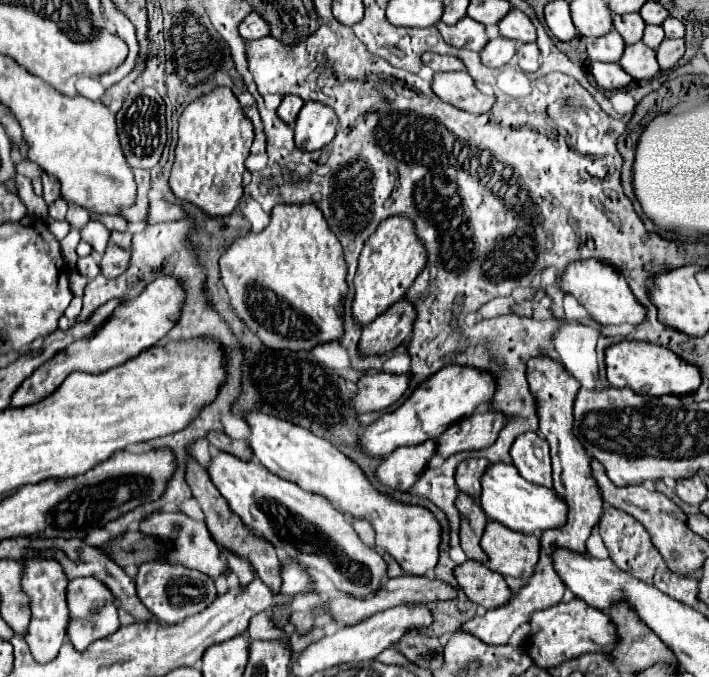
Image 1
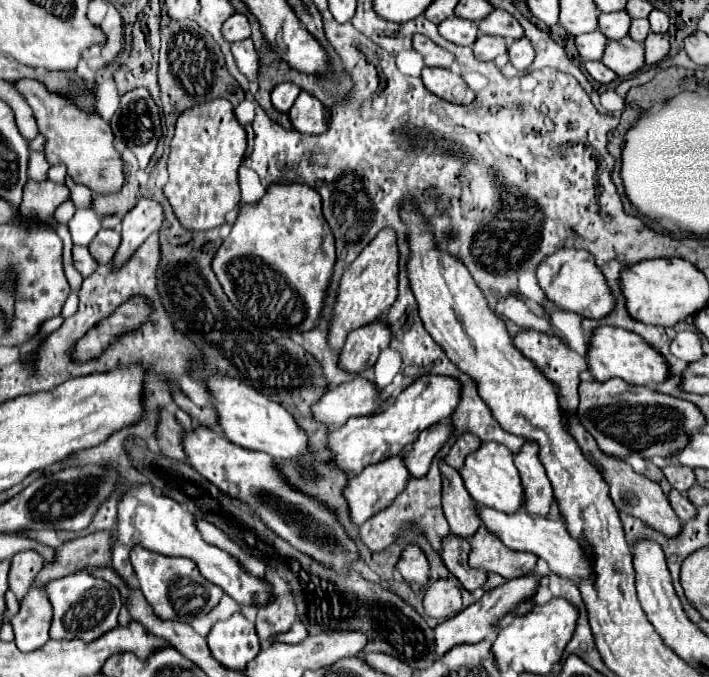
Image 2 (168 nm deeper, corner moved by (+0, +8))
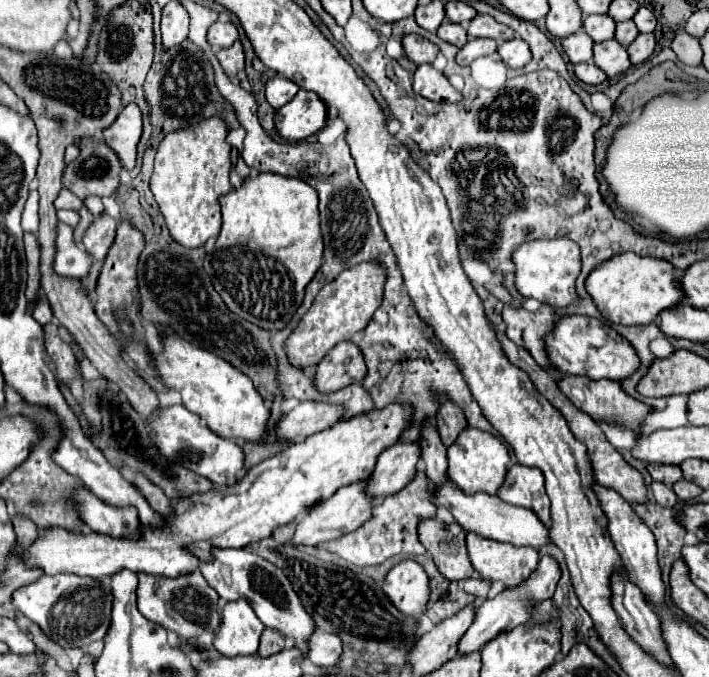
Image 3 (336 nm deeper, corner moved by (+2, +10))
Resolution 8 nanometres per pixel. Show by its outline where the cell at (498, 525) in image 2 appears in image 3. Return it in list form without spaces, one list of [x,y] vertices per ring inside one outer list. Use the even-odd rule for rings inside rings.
[[[453,482],[443,484],[433,492],[433,502],[437,506],[445,506],[457,520],[459,526],[463,526],[467,532],[475,532],[481,534],[483,538],[489,540],[497,540],[497,542],[507,542],[513,546],[533,546],[533,548],[541,548],[543,544],[551,542],[551,534],[549,534],[549,526],[545,526],[537,514],[533,514],[527,508],[517,508],[517,506],[509,506],[507,502],[501,502],[499,496],[489,496],[489,494],[463,494],[461,490],[457,490],[453,486]]]

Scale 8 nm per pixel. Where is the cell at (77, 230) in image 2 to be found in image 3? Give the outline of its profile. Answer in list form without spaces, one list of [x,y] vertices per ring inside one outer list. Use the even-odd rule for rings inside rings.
[[[57,210],[57,218],[59,222],[75,228],[79,224],[79,212],[77,210]]]

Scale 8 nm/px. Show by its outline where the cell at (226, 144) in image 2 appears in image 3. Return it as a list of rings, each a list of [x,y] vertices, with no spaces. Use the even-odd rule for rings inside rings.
[[[213,116],[195,126],[169,132],[157,148],[151,192],[165,216],[171,236],[183,246],[197,248],[221,230],[219,198],[233,190],[229,182],[231,146],[227,142],[227,134],[229,128],[225,120],[221,116]]]

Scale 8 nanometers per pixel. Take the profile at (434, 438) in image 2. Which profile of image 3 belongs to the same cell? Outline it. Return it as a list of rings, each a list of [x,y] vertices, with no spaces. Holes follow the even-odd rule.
[[[399,442],[387,448],[369,478],[369,494],[385,498],[405,488],[417,474],[417,462],[421,460],[419,442]]]

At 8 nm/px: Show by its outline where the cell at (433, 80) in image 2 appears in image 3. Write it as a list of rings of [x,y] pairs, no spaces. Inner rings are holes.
[[[419,64],[413,74],[413,90],[437,102],[461,102],[463,94],[451,86],[447,76],[431,64]]]

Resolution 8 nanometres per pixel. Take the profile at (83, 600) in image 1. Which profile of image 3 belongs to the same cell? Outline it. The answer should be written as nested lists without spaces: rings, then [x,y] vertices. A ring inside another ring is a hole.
[[[77,574],[41,576],[37,582],[19,588],[13,594],[13,606],[27,618],[37,622],[41,630],[63,648],[83,648],[95,640],[103,640],[111,626],[111,588],[99,580]]]

